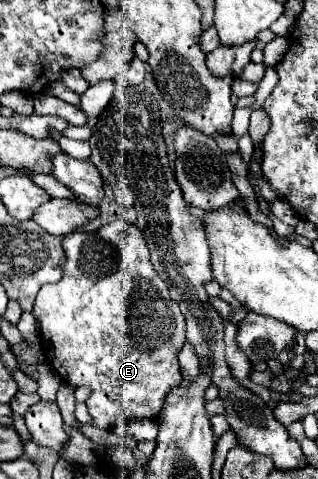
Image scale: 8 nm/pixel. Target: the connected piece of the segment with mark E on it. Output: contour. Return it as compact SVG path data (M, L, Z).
M114 221L104 225L102 229L94 231L94 233L68 233L64 239L64 251L66 251L66 265L64 265L64 277L56 283L56 285L44 285L38 295L36 295L36 303L34 303L34 317L40 323L40 333L42 333L42 341L44 341L44 353L48 357L48 363L52 365L52 369L70 385L74 387L90 387L92 395L86 401L88 405L88 413L92 417L92 425L96 427L104 427L104 429L112 429L118 425L124 425L130 419L156 419L156 415L160 413L160 407L164 405L164 395L182 383L182 373L180 373L180 363L178 363L178 353L186 343L186 325L184 325L184 315L180 313L178 303L170 297L170 291L166 287L166 283L156 275L152 263L150 263L150 251L148 247L140 247L146 245L144 237L140 235L140 229L128 221Z

